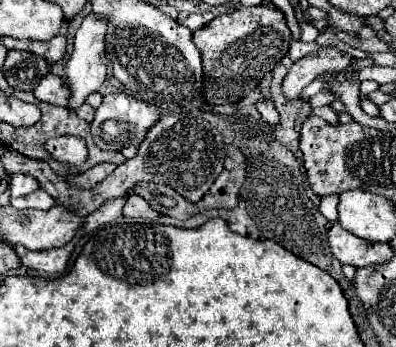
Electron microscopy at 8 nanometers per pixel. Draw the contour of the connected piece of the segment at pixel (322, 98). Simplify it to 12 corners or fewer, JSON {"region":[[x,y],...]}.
{"region":[[319,91],[311,107],[323,107],[339,99],[333,91]]}

